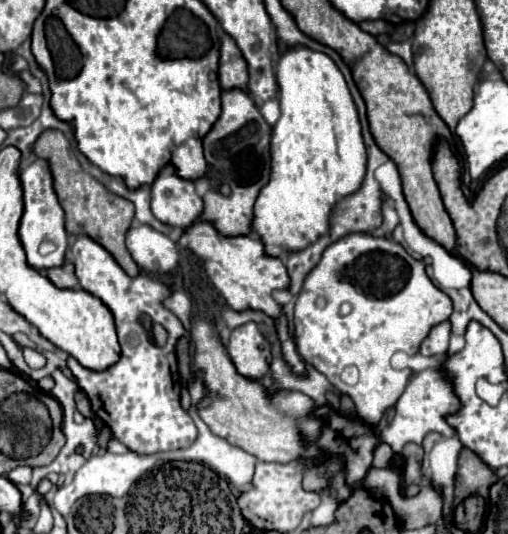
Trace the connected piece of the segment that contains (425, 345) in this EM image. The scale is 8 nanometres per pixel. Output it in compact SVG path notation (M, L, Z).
M443 321L439 325L435 325L429 335L425 337L425 341L421 343L421 355L445 355L447 353L447 345L449 345L449 335L451 335L451 325L449 321Z

